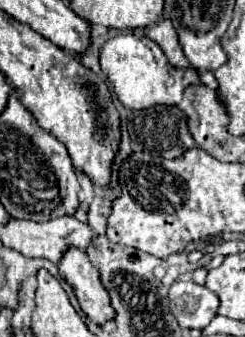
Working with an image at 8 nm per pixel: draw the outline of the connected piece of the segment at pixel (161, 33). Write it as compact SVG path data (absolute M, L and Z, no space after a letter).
M167 19L161 21L161 23L157 23L157 25L153 25L153 27L149 27L147 37L151 41L155 41L163 49L163 53L167 55L167 59L169 59L169 63L173 67L183 67L183 69L191 67L189 61L187 61L187 57L181 51L181 45L177 41L177 33L175 33L173 25Z

